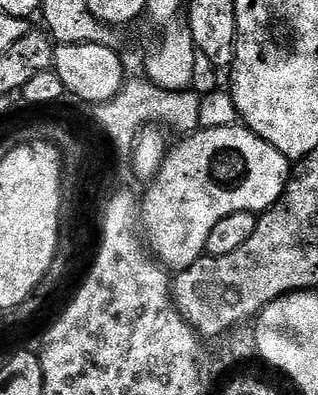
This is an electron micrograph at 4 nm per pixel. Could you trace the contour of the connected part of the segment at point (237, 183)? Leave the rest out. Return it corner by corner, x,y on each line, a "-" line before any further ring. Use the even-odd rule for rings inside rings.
247,126
205,128
181,140
184,141
164,157
159,179
151,185
153,188
145,194
144,200
142,196
142,232
147,247
169,270
186,269
205,255
206,238
210,238
210,230
214,230
222,218
239,212
263,214
269,208
275,208
290,179
290,161
274,150
274,146
259,140

